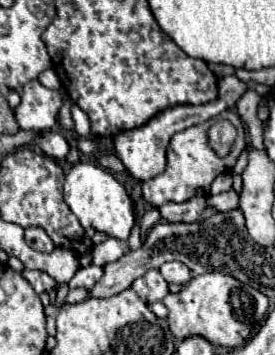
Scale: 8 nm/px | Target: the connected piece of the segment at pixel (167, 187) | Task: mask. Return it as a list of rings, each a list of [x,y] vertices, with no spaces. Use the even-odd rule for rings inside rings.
[[[223,111],[220,117],[221,119],[227,119],[235,125],[237,129],[237,141],[234,142],[229,157],[225,159],[219,159],[207,145],[207,129],[217,121],[217,119],[209,119],[201,125],[193,125],[193,127],[187,127],[179,133],[175,133],[171,137],[171,143],[169,143],[169,149],[167,149],[167,169],[165,173],[149,179],[143,183],[143,197],[147,203],[151,203],[153,207],[159,207],[163,203],[183,203],[183,201],[189,201],[191,197],[195,197],[195,191],[197,195],[203,191],[203,195],[209,195],[209,185],[213,183],[213,179],[221,173],[227,173],[233,169],[237,157],[241,155],[241,151],[245,149],[245,129],[243,129],[243,121],[241,117],[235,113],[235,111]]]

